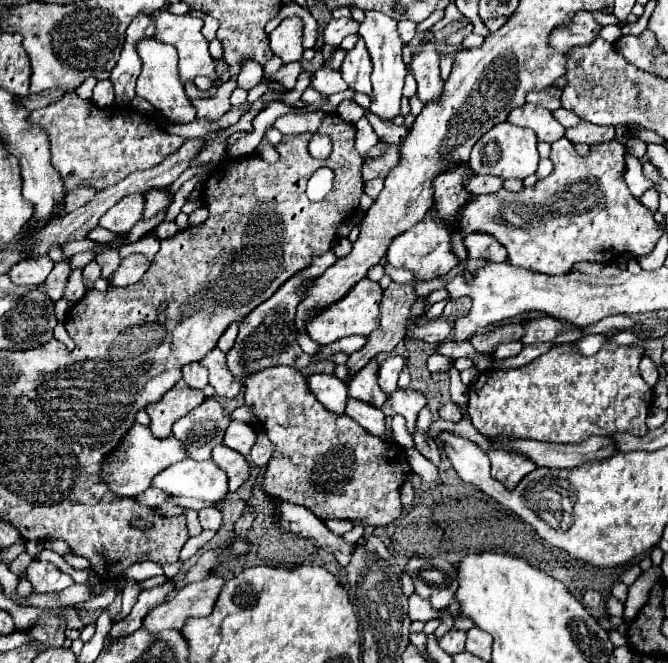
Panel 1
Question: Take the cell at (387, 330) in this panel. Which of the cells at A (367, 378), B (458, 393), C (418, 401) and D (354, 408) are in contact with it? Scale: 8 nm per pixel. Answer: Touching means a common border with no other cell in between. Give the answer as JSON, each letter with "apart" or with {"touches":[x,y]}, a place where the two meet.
{"A":{"touches":[362,367]},"B":"apart","C":"apart","D":"apart"}

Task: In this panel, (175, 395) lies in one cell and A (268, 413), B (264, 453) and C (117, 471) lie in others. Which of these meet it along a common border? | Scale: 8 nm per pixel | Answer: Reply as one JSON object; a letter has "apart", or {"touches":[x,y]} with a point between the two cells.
{"A":"apart","B":"apart","C":{"touches":[155,436]}}

